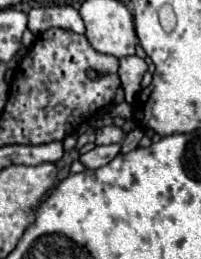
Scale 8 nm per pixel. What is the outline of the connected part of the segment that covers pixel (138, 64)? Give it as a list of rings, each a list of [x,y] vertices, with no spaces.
[[[130,55],[130,57],[120,59],[118,75],[120,75],[122,87],[126,91],[126,101],[128,103],[132,103],[134,95],[140,91],[140,81],[142,81],[142,75],[146,73],[146,67],[148,67],[146,61],[138,55]]]

